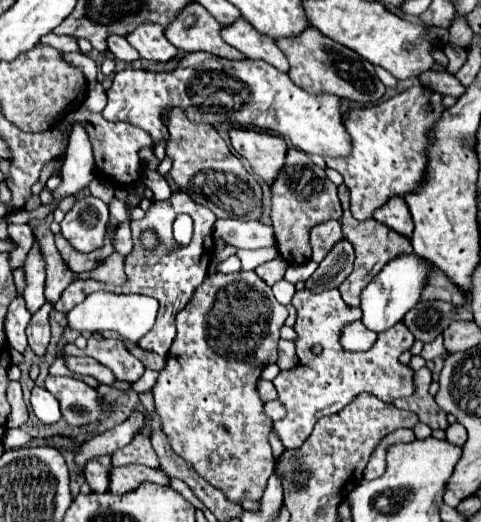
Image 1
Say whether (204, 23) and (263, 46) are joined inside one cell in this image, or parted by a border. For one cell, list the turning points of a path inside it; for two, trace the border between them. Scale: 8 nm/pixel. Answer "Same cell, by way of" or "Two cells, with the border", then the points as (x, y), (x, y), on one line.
Two cells, with the border (224, 28), (221, 33), (224, 40), (241, 53), (244, 53), (246, 58)

